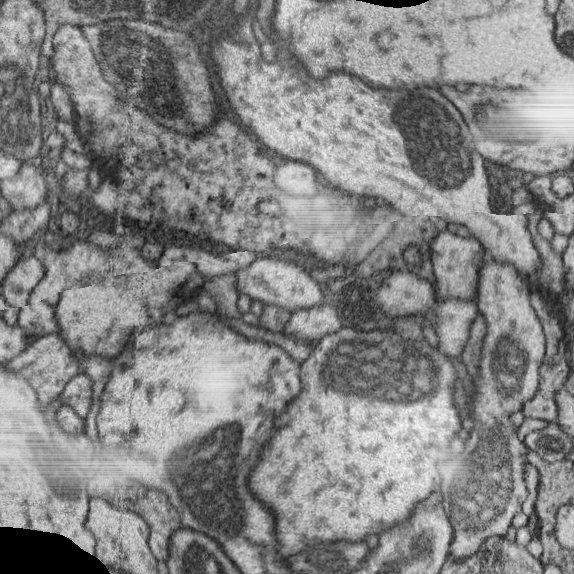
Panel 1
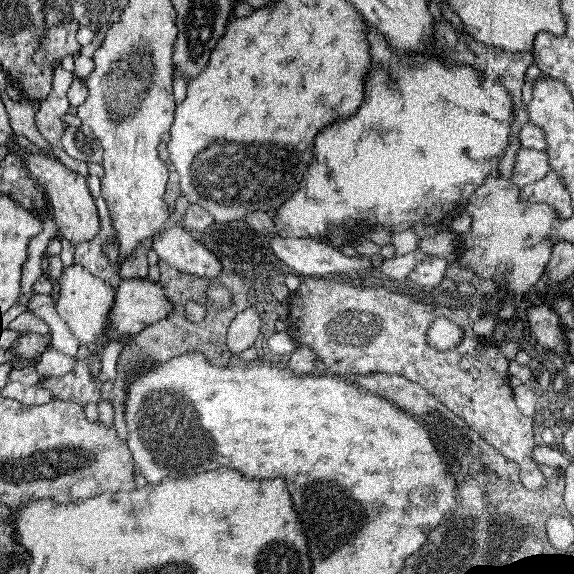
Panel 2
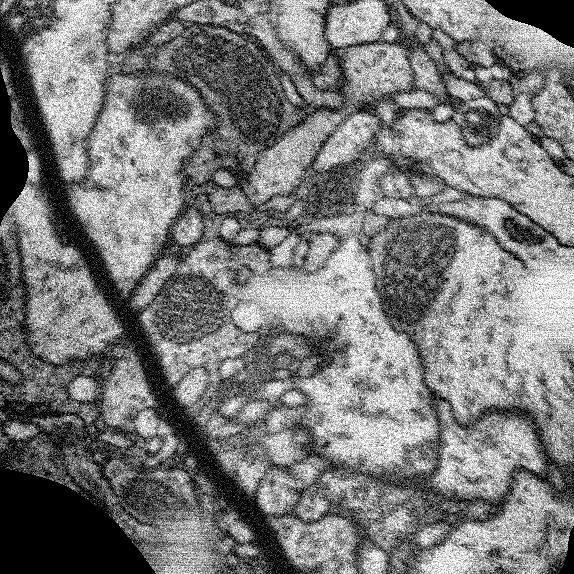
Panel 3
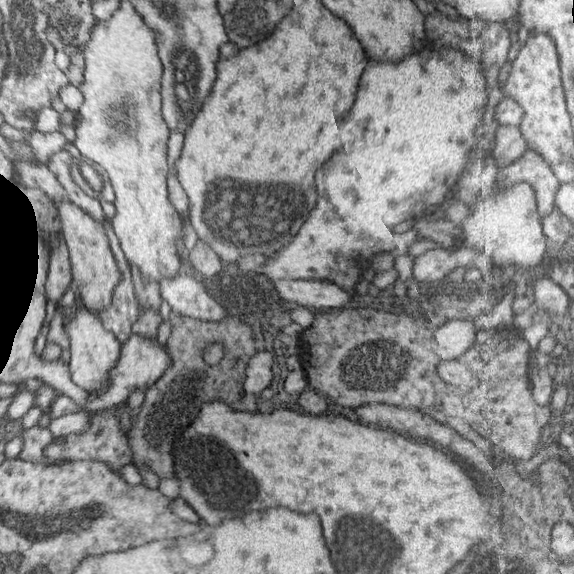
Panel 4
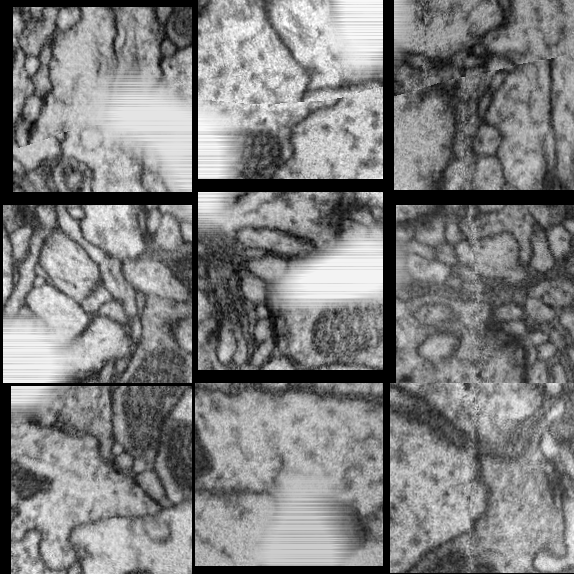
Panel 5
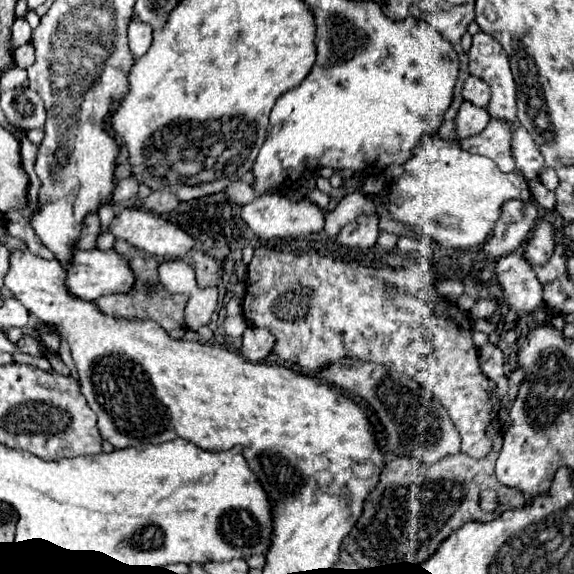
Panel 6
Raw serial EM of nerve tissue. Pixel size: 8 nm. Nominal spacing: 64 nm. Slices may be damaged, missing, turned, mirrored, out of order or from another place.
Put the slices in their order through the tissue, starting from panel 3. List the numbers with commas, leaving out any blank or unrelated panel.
3, 5, 4, 2, 6, 1

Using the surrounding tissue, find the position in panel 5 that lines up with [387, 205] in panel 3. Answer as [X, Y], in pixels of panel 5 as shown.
[184, 220]

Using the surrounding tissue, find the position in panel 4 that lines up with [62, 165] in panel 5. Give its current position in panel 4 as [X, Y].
[83, 164]

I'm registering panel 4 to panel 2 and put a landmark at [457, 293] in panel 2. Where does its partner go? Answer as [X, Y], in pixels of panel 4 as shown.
[462, 288]

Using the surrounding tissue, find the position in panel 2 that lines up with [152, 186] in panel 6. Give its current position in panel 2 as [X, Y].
[191, 207]

